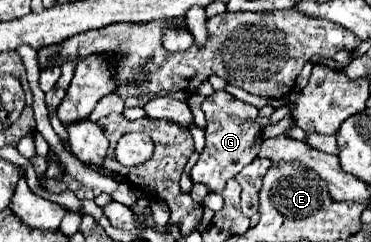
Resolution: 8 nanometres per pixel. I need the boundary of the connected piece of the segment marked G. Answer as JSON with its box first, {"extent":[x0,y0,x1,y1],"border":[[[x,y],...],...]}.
{"extent":[190,90,262,192],"border":[[[220,90],[202,102],[202,110],[206,114],[206,148],[200,154],[200,160],[192,168],[190,176],[192,182],[202,182],[212,192],[222,192],[226,182],[258,156],[258,148],[252,146],[254,138],[262,132],[262,126],[254,122],[254,118],[258,116],[258,108]]]}

